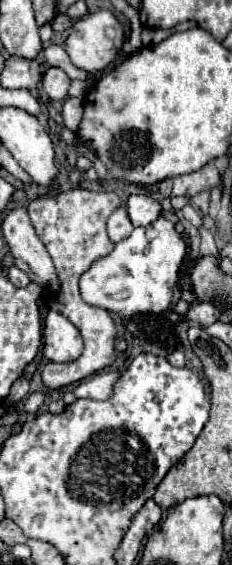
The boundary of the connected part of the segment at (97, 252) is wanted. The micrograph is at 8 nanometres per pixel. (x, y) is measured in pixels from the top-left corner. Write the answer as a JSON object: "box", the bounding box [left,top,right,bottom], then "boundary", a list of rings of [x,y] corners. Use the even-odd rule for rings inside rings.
{"box":[28,188,120,390],"boundary":[[[74,188],[66,192],[58,192],[54,197],[38,198],[30,202],[28,214],[30,222],[36,228],[38,238],[44,242],[44,246],[50,252],[50,258],[54,260],[56,272],[58,272],[58,286],[56,296],[48,298],[48,306],[52,310],[58,310],[62,316],[66,316],[82,334],[84,338],[84,350],[80,354],[80,360],[56,364],[48,362],[42,371],[42,382],[50,390],[58,390],[62,386],[68,386],[70,382],[78,382],[114,362],[114,340],[116,340],[116,326],[108,310],[88,306],[84,300],[80,300],[78,292],[78,280],[80,274],[100,256],[108,254],[114,244],[106,234],[106,220],[108,216],[120,206],[120,198],[114,192],[96,192],[86,188]]]}

